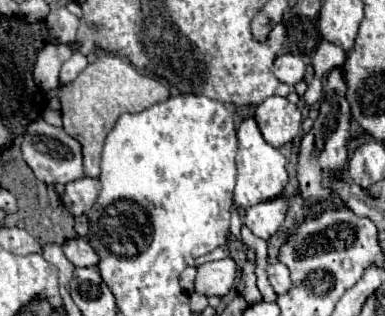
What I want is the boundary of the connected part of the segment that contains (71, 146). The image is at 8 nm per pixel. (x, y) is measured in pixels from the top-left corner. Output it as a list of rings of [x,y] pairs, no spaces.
[[[42,119],[28,125],[28,129],[24,133],[24,141],[22,141],[22,157],[30,165],[34,175],[48,185],[56,185],[56,183],[66,185],[70,181],[84,177],[82,145],[74,137],[70,137],[62,127],[48,125]]]

